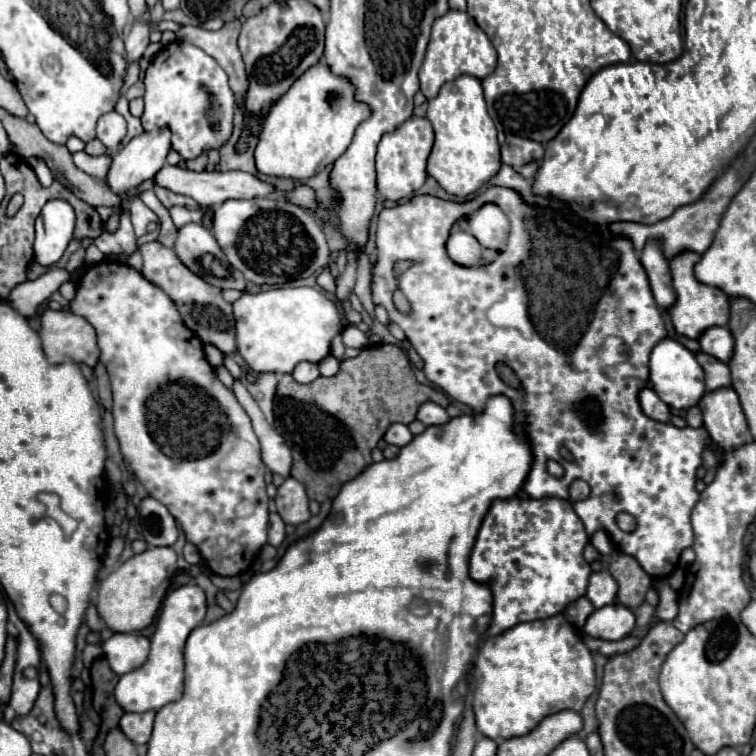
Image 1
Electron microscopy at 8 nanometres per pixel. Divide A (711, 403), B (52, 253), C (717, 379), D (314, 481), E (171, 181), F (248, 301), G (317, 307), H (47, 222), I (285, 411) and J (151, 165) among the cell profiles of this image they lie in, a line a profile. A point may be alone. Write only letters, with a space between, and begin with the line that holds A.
A
B H
C
D I
E
F G
J

